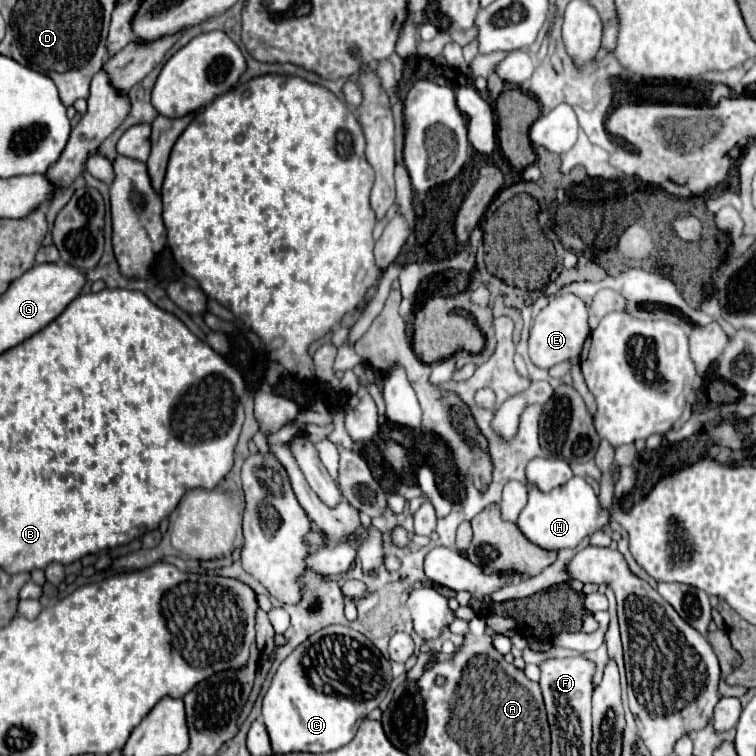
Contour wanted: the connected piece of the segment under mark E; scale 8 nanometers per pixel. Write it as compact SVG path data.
M560 293L550 299L550 303L538 313L538 317L534 321L534 327L532 327L530 339L528 339L530 359L534 365L538 365L542 369L550 369L556 363L576 359L576 357L580 357L582 345L588 335L590 335L588 309L586 309L584 301L572 293Z

